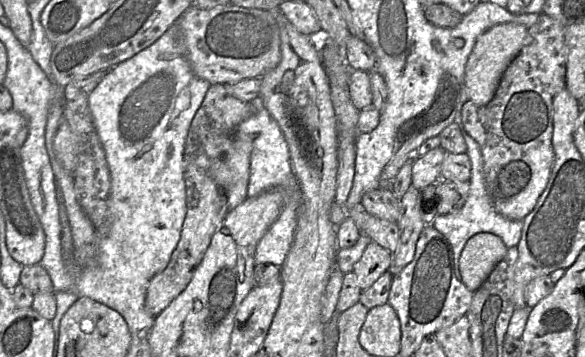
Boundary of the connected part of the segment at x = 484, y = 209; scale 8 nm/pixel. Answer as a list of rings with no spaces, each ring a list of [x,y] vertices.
[[[461,110],[456,112],[457,125],[460,128],[460,131],[465,139],[467,144],[467,155],[471,161],[471,177],[469,180],[470,190],[467,197],[467,200],[464,206],[457,212],[446,214],[446,215],[437,215],[434,220],[431,222],[431,225],[441,232],[450,242],[453,255],[454,255],[454,265],[455,273],[459,280],[461,280],[460,271],[459,271],[459,259],[461,253],[464,249],[464,246],[469,238],[473,235],[481,232],[489,232],[497,235],[502,239],[504,244],[510,247],[517,247],[522,234],[523,221],[511,220],[501,214],[499,214],[494,208],[484,181],[483,173],[483,159],[481,155],[481,150],[478,143],[467,133],[462,123],[462,114]]]

